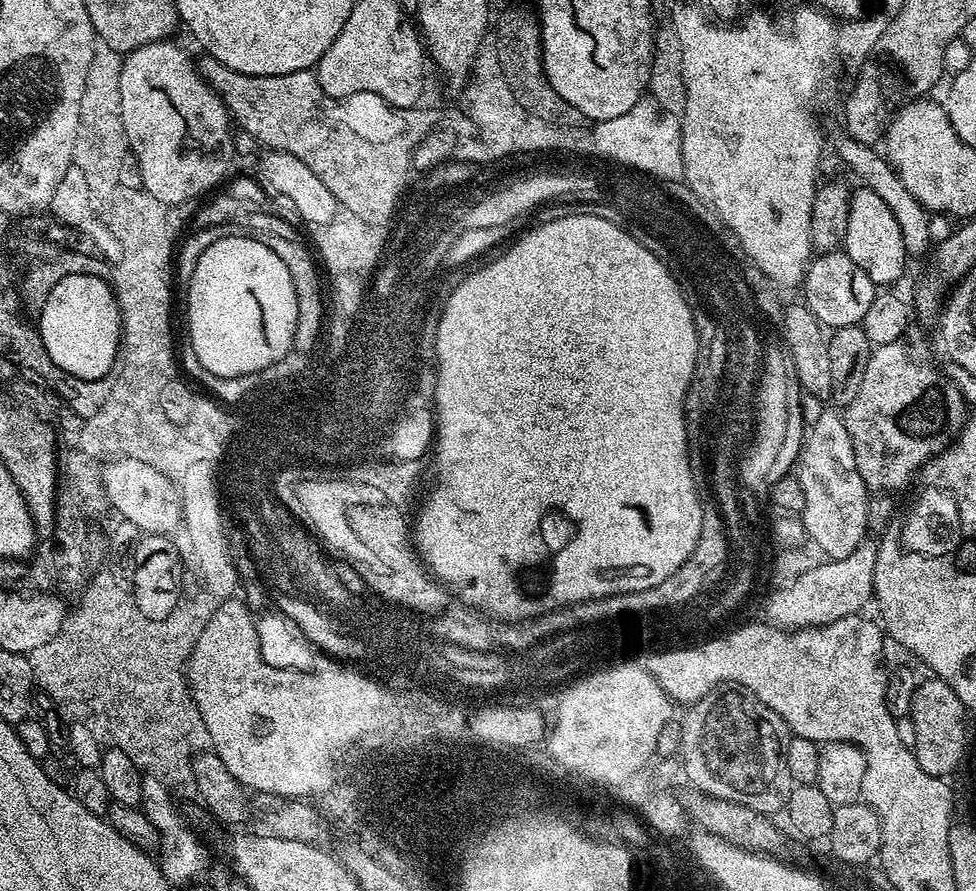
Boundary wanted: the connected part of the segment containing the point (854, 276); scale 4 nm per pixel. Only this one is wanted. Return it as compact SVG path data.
M843 250L817 255L809 263L802 279L802 296L806 307L823 327L830 330L860 324L876 295L878 286L873 280L866 278L866 270L856 265Z

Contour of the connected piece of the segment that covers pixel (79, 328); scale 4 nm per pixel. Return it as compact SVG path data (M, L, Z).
M82 271L62 278L50 290L44 307L39 309L38 327L42 342L46 342L46 350L62 370L74 374L83 380L97 380L107 374L114 366L116 353L122 345L120 320L116 317L116 307L108 289L99 280L88 280L88 274Z

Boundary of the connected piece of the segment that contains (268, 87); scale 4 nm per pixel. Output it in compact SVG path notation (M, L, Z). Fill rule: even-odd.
M207 54L201 55L201 60L198 60L200 69L200 77L212 87L218 94L218 98L228 107L228 115L238 125L242 131L248 131L254 136L260 146L274 152L285 152L286 154L294 154L294 158L299 158L301 162L306 162L306 166L310 166L310 170L314 170L314 174L318 174L318 182L328 184L336 192L337 205L345 213L356 216L357 219L363 222L366 226L372 224L386 225L397 215L399 202L396 201L396 193L400 192L401 185L404 182L405 172L412 171L412 155L418 146L418 142L422 142L422 138L426 138L426 134L430 134L434 128L448 128L451 132L463 134L473 131L471 118L463 111L455 112L452 108L424 108L425 106L417 106L414 108L395 109L388 104L378 94L370 94L369 92L359 92L353 96L345 96L337 98L326 94L326 90L322 90L320 79L316 76L315 71L305 70L303 72L291 72L290 74L274 74L273 76L251 76L250 74L242 74L238 70L230 70L230 66L226 66L222 62L218 62L218 58Z

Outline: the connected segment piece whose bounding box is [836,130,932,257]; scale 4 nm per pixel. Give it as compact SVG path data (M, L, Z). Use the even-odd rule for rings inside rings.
M840 131L836 138L838 144L836 148L837 156L846 164L847 168L860 179L861 185L878 194L878 198L889 206L894 218L898 221L899 230L902 232L903 248L907 255L918 256L922 252L927 253L931 247L929 215L912 194L903 186L901 179L898 178L892 165L887 159L873 146L862 144L857 140L850 139L847 131Z

